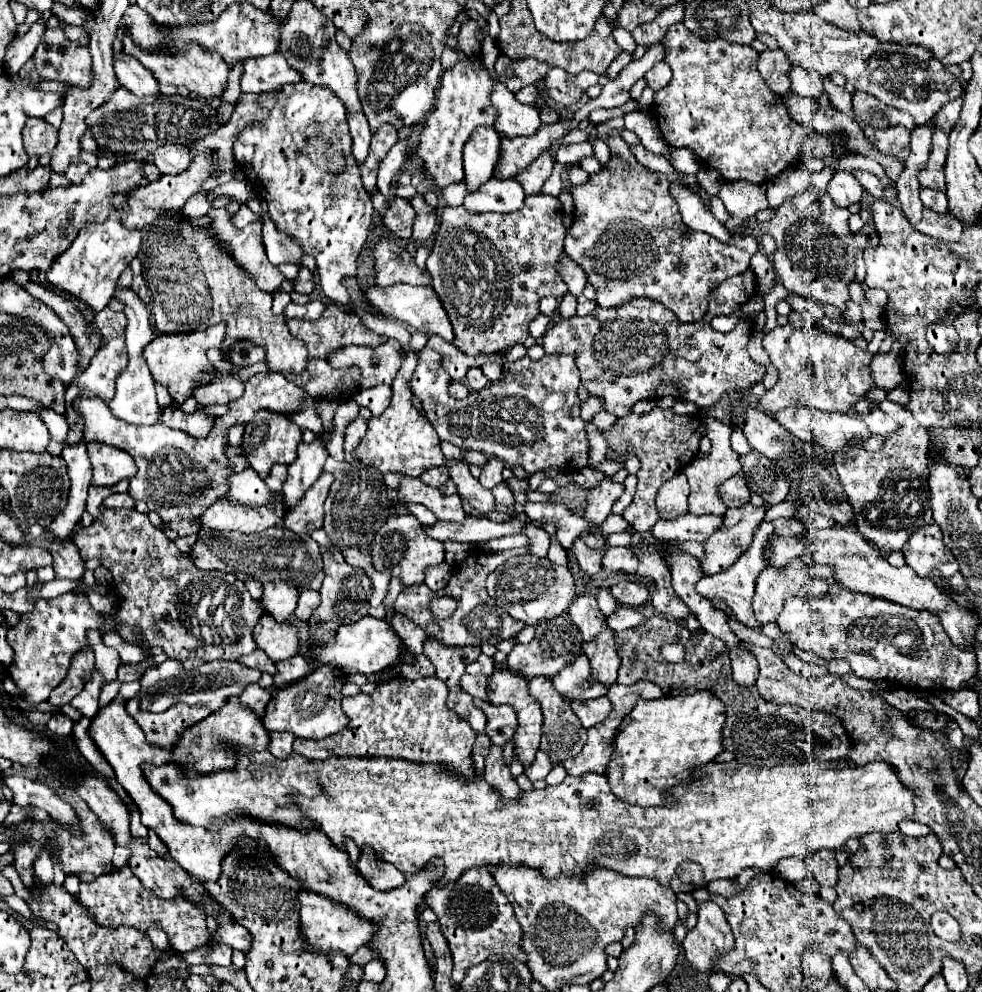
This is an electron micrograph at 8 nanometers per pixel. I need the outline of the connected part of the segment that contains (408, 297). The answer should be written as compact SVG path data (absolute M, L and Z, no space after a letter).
M377 284L367 286L365 288L367 300L381 310L381 314L389 320L399 320L405 326L409 326L411 330L419 330L419 332L427 332L427 334L437 334L441 338L445 338L447 342L453 340L453 328L451 322L447 318L447 312L443 308L443 304L437 300L437 294L433 292L431 286L411 286L411 284L393 284L389 288L377 288Z

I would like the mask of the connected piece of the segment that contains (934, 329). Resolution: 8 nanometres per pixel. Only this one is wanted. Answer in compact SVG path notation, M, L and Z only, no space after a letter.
M955 310L953 314L949 314L949 318L947 318L945 324L943 322L941 324L931 324L927 328L927 342L939 354L951 354L957 348L957 338L953 336L953 326L951 326L953 318L957 316L957 312L959 310Z

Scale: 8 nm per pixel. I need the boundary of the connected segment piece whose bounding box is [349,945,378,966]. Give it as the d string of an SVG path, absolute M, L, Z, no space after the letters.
M368 945L361 946L355 954L349 957L349 960L356 964L361 964L364 966L370 960L377 959L378 954L376 951L371 949Z

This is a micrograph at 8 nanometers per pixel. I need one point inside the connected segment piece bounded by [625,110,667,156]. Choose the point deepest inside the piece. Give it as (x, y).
(642, 123)

